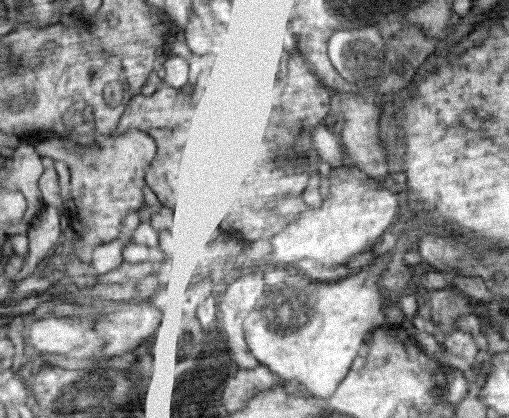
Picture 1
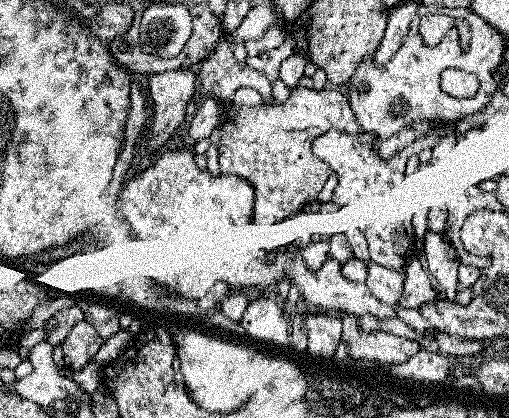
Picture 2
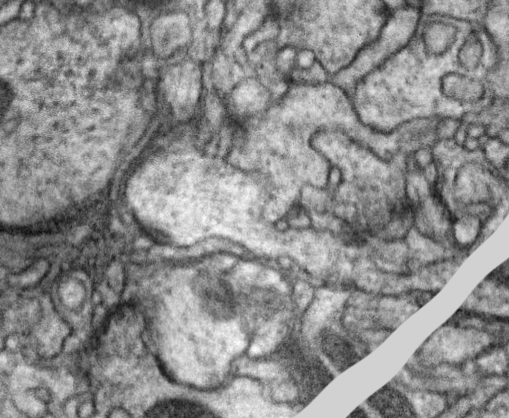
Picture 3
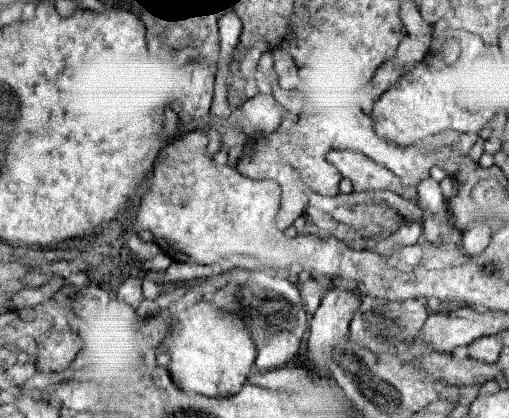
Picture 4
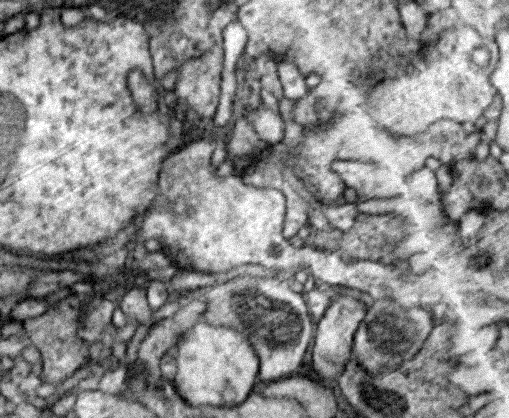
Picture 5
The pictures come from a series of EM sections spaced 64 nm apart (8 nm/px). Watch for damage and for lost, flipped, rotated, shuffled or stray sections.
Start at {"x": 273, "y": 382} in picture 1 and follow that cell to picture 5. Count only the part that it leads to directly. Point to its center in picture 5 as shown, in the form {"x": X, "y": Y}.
{"x": 323, "y": 406}

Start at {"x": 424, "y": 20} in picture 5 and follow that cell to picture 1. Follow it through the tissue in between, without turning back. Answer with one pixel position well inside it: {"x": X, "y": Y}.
{"x": 91, "y": 0}

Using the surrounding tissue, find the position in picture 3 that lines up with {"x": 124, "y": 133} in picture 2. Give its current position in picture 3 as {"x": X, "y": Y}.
{"x": 129, "y": 130}

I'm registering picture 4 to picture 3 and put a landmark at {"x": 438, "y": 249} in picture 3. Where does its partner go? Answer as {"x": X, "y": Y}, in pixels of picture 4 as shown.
{"x": 446, "y": 258}

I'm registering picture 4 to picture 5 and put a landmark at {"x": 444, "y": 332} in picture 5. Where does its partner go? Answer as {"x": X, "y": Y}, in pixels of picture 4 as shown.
{"x": 438, "y": 323}

